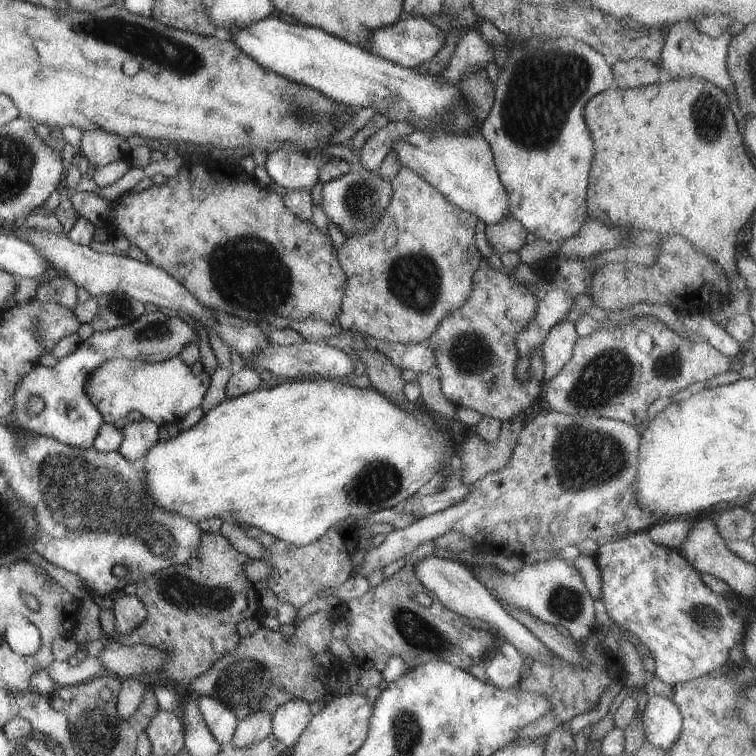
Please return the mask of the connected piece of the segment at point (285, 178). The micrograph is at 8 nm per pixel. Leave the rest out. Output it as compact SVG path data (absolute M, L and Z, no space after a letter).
M284 148L273 150L266 155L267 158L265 158L263 166L265 166L269 178L279 187L283 187L285 190L310 192L311 188L318 182L318 163L310 155L299 154Z

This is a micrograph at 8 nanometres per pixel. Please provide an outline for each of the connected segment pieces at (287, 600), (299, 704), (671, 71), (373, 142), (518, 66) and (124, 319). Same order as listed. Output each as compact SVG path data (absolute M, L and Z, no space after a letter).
M348 516L330 526L317 540L306 545L292 545L274 536L269 536L255 527L244 527L247 538L263 546L263 560L273 568L266 587L275 594L277 602L293 608L295 612L309 600L317 597L317 591L336 587L352 574L350 556L357 549L359 534L358 516Z
M299 698L289 700L277 707L271 715L271 734L288 750L303 732L310 717L307 701Z
M684 20L681 22L675 22L673 26L669 27L668 36L663 40L663 46L661 46L661 52L659 52L659 68L665 69L670 78L701 78L701 80L707 80L711 84L715 84L717 88L724 90L727 96L727 108L729 108L736 121L738 132L743 134L743 128L745 120L735 96L735 91L729 76L727 76L727 70L725 70L725 54L727 52L727 46L733 38L733 34L729 34L727 30L724 30L718 37L711 38L701 32L695 30L694 20Z
M391 120L371 135L359 149L359 165L367 172L376 172L393 144L393 138L405 136L405 132L415 130L413 124Z
M534 36L519 41L513 48L509 48L505 58L503 68L497 71L497 78L493 82L493 102L487 116L483 118L479 125L478 132L481 138L487 142L492 159L497 171L499 182L502 184L507 194L507 204L509 204L509 215L513 217L525 232L532 232L536 238L545 240L545 242L553 243L570 239L585 222L587 214L585 214L585 194L587 190L587 182L589 180L589 168L593 156L593 147L591 136L585 128L585 120L583 120L583 106L591 96L607 90L612 86L613 77L611 67L605 62L605 57L599 54L593 48L589 48L587 44L579 42L574 38L559 37L549 38L545 36Z
M122 292L94 296L97 300L97 316L88 322L94 331L106 331L125 326L145 313L145 306Z

